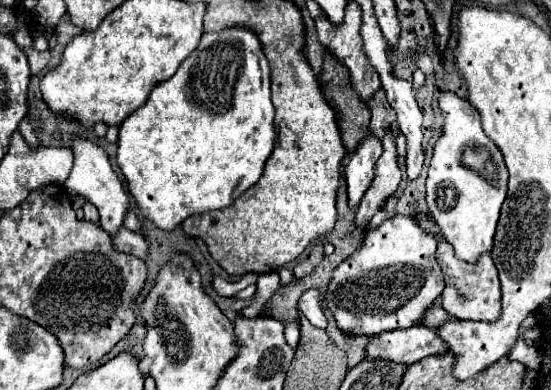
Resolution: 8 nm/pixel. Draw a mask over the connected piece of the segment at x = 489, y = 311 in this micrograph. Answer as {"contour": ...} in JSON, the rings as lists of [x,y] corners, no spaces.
{"contour":[[[413,214],[413,218],[417,218],[421,222],[423,228],[427,228],[429,232],[433,232],[439,238],[439,246],[441,246],[441,256],[437,256],[443,274],[445,274],[445,284],[447,288],[443,290],[443,308],[459,318],[459,320],[481,320],[481,322],[495,322],[501,316],[501,286],[499,286],[499,278],[497,278],[497,268],[491,260],[491,254],[483,254],[479,258],[477,264],[469,264],[463,262],[459,258],[455,258],[451,244],[441,236],[441,230],[435,222],[429,220],[429,216],[425,214]]]}

